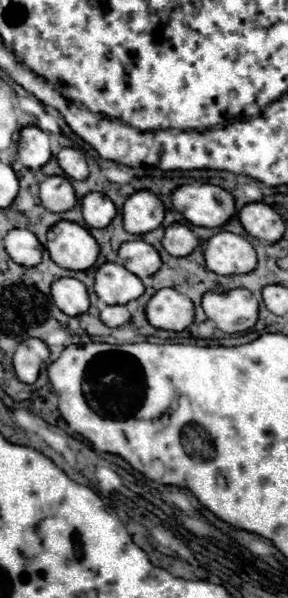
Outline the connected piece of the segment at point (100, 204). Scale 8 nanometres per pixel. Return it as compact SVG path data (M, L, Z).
M88 193L82 199L82 215L88 227L108 227L116 217L116 207L104 193Z

